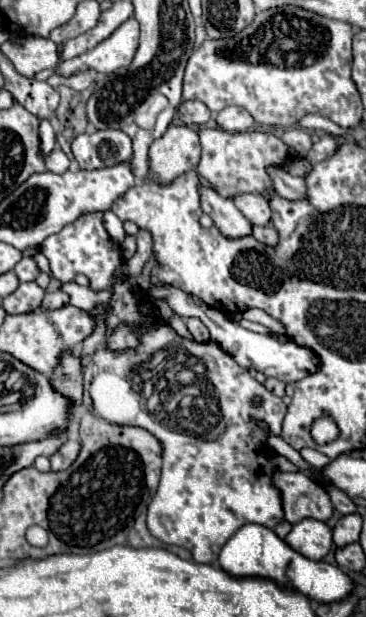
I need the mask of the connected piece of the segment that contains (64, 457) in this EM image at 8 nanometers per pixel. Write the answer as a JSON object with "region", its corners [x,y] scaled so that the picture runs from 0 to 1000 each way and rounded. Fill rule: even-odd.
{"region":[[[210,713],[178,716],[178,720],[134,742],[134,746],[139,746],[139,762],[145,762],[145,765],[183,762],[183,759],[205,749],[216,729],[221,729],[221,716],[210,716]]]}

